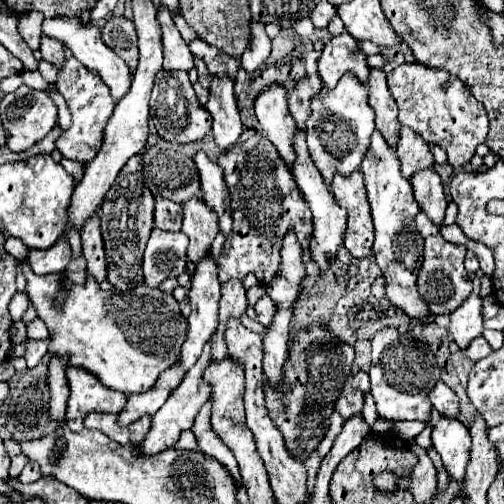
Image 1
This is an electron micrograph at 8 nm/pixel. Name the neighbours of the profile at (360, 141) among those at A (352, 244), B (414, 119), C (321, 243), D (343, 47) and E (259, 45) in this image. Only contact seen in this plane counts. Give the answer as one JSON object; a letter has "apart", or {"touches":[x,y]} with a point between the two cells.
{"A":{"touches":[342,174]},"B":"apart","C":{"touches":[312,160]},"D":{"touches":[341,77]},"E":"apart"}

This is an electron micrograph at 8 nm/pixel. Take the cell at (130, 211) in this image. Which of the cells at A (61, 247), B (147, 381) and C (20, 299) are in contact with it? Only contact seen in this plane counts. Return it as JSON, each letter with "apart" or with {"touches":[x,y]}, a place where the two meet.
{"A":"apart","B":{"touches":[128,290]},"C":"apart"}

